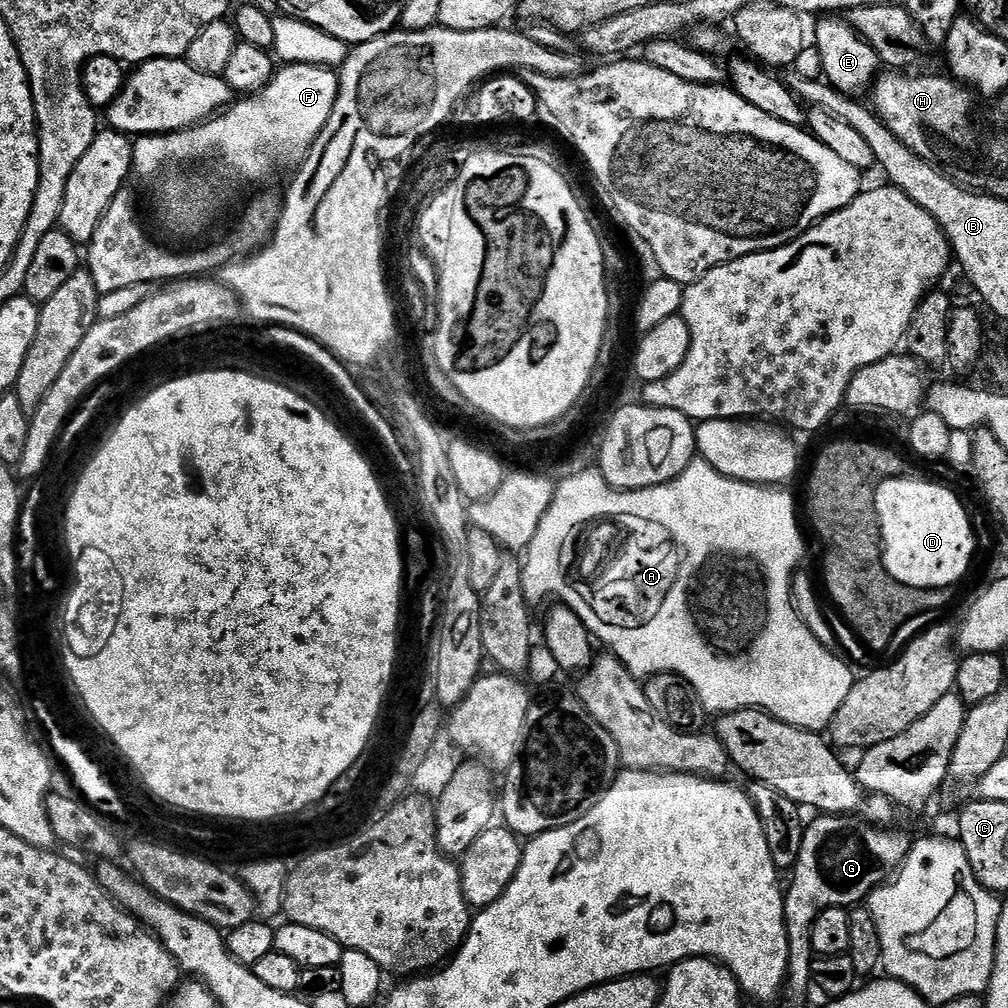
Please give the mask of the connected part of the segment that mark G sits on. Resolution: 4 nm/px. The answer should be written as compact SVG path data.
M820 814L817 820L807 825L802 838L802 854L798 854L796 867L791 869L792 885L787 885L784 894L784 917L788 927L788 945L790 946L790 958L788 959L787 991L800 996L804 987L812 984L812 962L814 953L810 942L810 930L813 922L822 914L822 910L831 908L853 909L863 905L873 890L879 888L889 878L895 877L904 859L908 857L910 840L902 833L892 828L878 828L875 824L869 824L859 815L855 816L830 816Z

